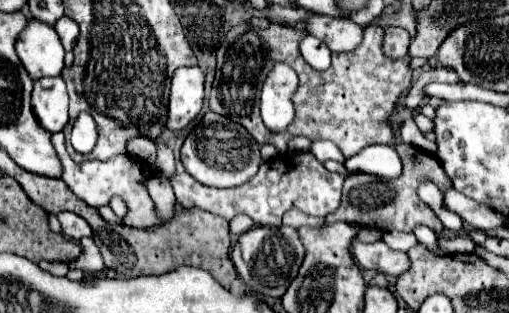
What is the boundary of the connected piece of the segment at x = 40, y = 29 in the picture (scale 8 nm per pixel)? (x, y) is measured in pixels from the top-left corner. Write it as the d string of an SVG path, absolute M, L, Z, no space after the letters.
M30 18L28 26L18 36L16 52L32 80L58 76L64 68L64 48L54 26L36 18Z

